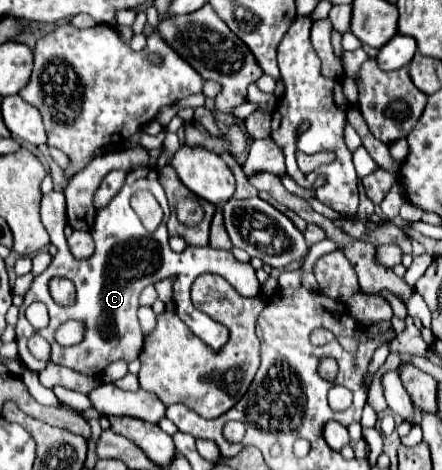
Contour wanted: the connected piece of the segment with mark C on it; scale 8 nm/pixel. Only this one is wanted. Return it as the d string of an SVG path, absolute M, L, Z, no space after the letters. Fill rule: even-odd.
M139 167L127 173L127 181L123 185L123 189L109 201L107 207L97 211L97 219L95 219L95 227L90 233L95 243L95 251L89 259L75 259L71 255L71 251L67 249L67 239L65 239L64 229L67 224L66 201L63 191L51 191L43 195L40 203L41 221L49 237L51 237L51 245L57 247L57 255L53 257L51 265L35 277L31 289L25 293L25 301L19 307L19 321L17 321L17 345L19 345L19 359L25 363L27 369L39 373L45 369L45 361L39 361L31 355L31 351L27 351L27 339L31 335L41 335L43 339L49 341L51 345L51 355L49 361L55 365L63 365L69 369L75 369L83 375L101 375L105 371L105 367L117 359L125 359L125 361L133 361L139 357L141 347L143 347L143 335L139 329L139 321L137 321L137 299L139 293L149 285L149 283L157 283L163 279L173 277L173 302L176 307L176 314L181 317L189 329L203 339L211 349L221 349L225 345L225 341L229 339L229 331L225 325L213 321L209 315L203 317L201 311L193 309L191 301L191 286L193 281L203 275L203 273L217 273L221 275L225 281L229 281L229 285L233 289L237 289L239 295L243 297L255 297L261 291L261 283L255 277L255 269L251 267L251 263L241 263L233 257L231 251L221 251L221 249L211 249L209 246L194 247L187 246L181 253L171 251L169 241L167 241L167 217L169 217L169 207L167 207L167 199L165 199L165 191L157 179L157 171L151 167ZM139 189L149 189L153 191L155 199L159 199L159 205L163 205L165 211L165 219L163 223L155 229L155 233L149 233L139 217L135 215L135 211L129 207L129 199L135 191ZM53 277L69 277L75 283L77 289L77 299L73 307L61 307L59 303L53 301L53 297L47 293L47 283ZM41 301L47 305L49 309L49 325L45 329L35 329L29 325L27 317L25 317L25 309L35 303ZM69 319L77 319L83 321L87 325L87 333L85 339L79 345L73 347L59 347L55 343L55 331L61 323L69 321Z

